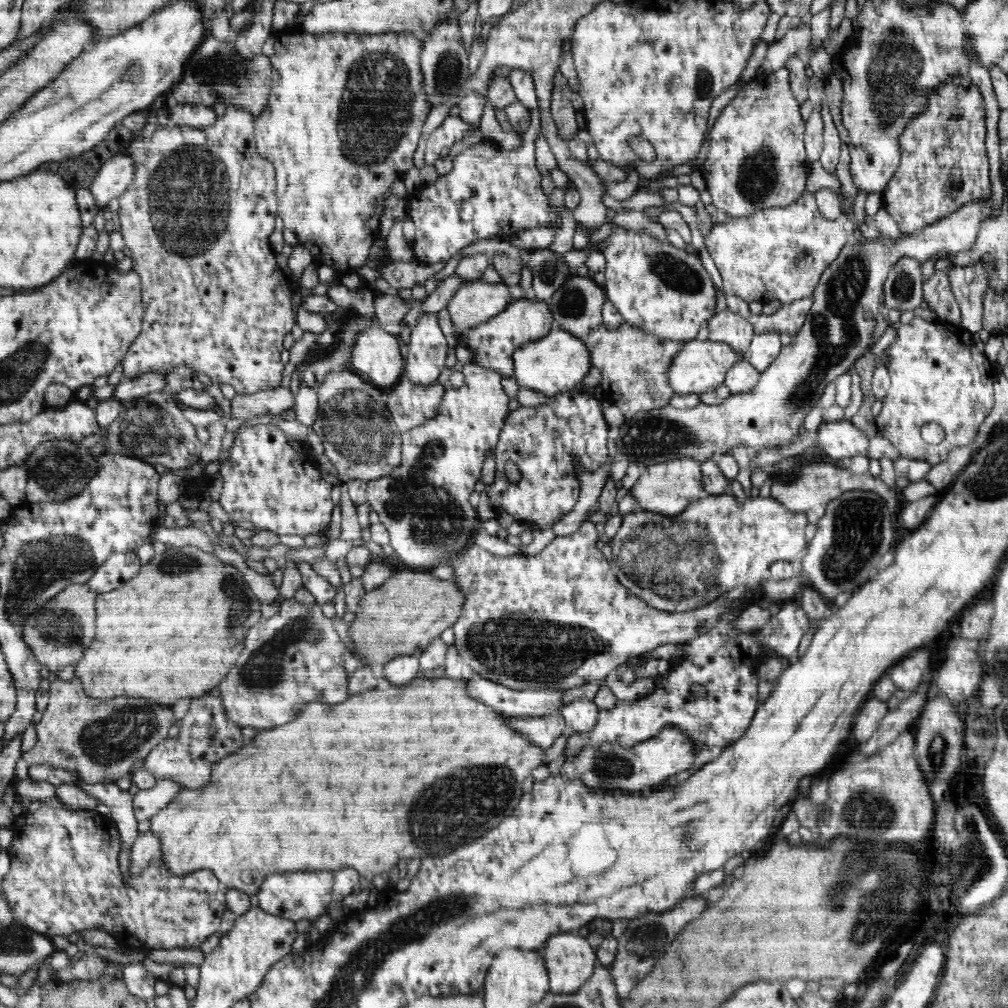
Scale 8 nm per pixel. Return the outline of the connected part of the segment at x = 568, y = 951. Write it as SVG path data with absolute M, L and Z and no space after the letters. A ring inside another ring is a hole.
M576 931L550 936L541 950L550 979L549 992L554 994L578 992L599 966L588 939Z

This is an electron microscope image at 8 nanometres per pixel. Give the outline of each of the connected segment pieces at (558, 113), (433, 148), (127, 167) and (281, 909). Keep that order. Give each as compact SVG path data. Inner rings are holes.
M558 70L553 80L550 113L554 118L558 137L564 142L575 139L579 131L578 122L576 122L577 111L570 99L572 92L568 79Z
M448 116L439 128L436 128L428 138L425 154L426 165L434 165L440 159L440 154L450 151L470 131L478 129L479 124L469 124L461 116Z
M126 155L114 156L102 164L88 188L98 209L108 206L110 200L118 199L128 189L135 176L134 164L134 160Z
M287 871L266 876L255 895L262 910L294 922L306 919L311 923L318 920L322 914L327 914L328 905L332 900L332 886L332 871Z

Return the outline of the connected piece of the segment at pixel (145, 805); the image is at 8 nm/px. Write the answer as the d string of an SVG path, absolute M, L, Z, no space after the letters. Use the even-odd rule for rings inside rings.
M162 778L157 780L156 786L150 789L138 790L133 796L132 807L138 822L148 822L156 816L162 808L166 808L174 796L180 791L180 786L173 780Z

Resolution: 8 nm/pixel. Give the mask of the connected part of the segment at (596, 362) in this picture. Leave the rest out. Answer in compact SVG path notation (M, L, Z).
M626 321L615 329L598 327L580 339L590 349L592 366L598 368L602 374L597 394L602 400L618 406L626 419L631 419L640 411L664 408L675 396L675 391L665 379L670 372L672 360L682 350L685 341L660 339L656 335L644 333L640 327Z

